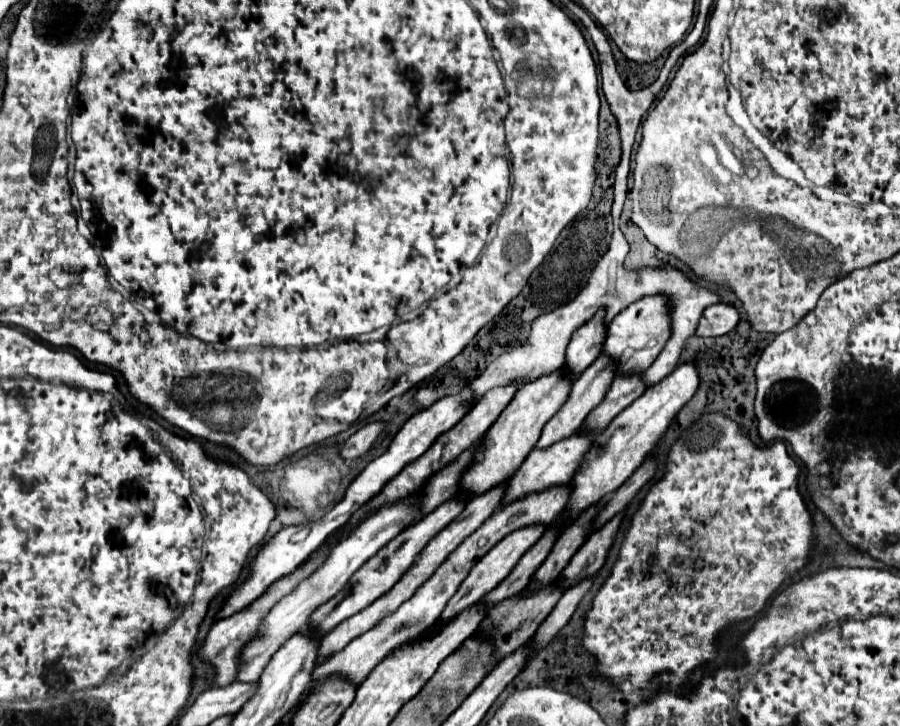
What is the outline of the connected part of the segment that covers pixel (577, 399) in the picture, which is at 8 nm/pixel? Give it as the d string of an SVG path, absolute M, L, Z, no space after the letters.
M600 355L596 359L596 363L592 363L592 367L588 367L588 371L584 371L584 375L580 375L580 379L576 383L572 383L572 391L568 395L568 401L544 425L542 435L536 443L536 449L546 449L546 447L550 447L562 439L568 439L570 435L576 433L576 427L580 427L580 423L584 421L584 415L588 415L588 411L592 407L596 407L596 403L600 403L600 399L604 399L604 391L608 391L608 375L612 375L612 363L608 363L608 359L604 359L604 355Z

